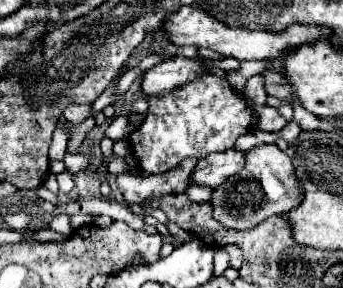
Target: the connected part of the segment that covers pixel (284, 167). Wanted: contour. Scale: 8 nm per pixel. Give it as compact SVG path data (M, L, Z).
M257 144L245 152L245 168L241 174L227 178L221 186L213 188L211 206L213 218L225 228L249 230L269 216L279 216L301 204L303 190L293 172L291 158L275 144Z

